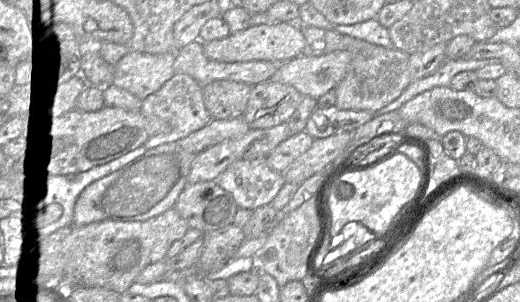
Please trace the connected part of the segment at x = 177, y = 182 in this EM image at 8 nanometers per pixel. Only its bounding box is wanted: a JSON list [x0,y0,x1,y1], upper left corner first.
[73,143,195,226]

